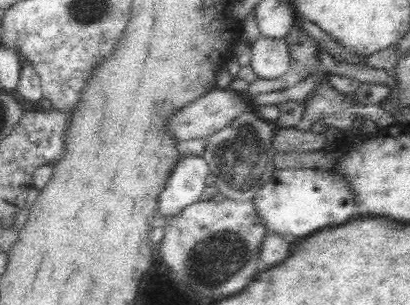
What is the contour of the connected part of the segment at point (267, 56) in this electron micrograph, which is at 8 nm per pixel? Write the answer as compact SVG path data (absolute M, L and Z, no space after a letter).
M260 35L252 44L249 65L257 78L275 80L290 74L291 54L285 39Z

